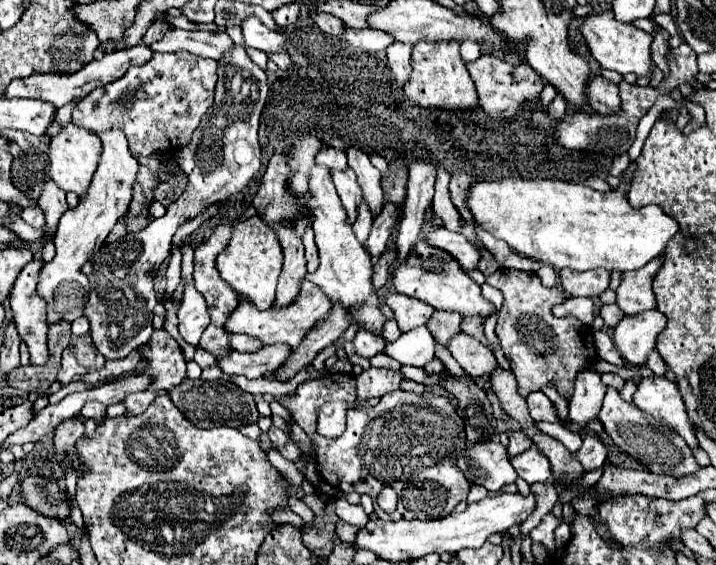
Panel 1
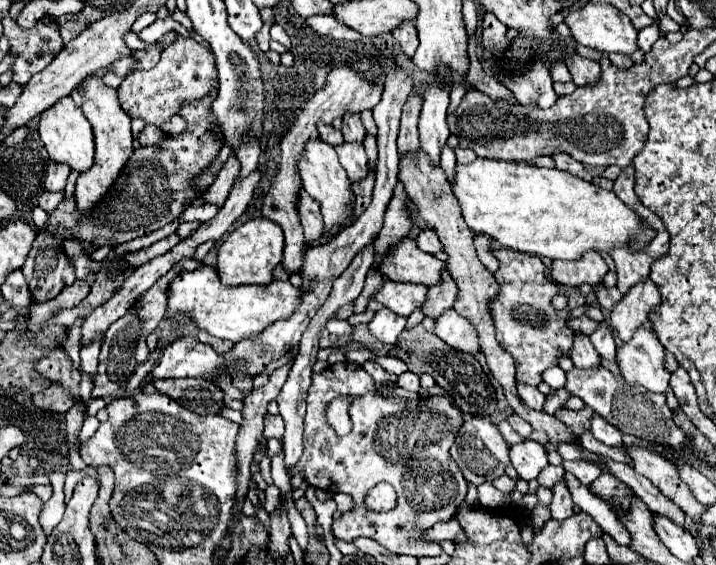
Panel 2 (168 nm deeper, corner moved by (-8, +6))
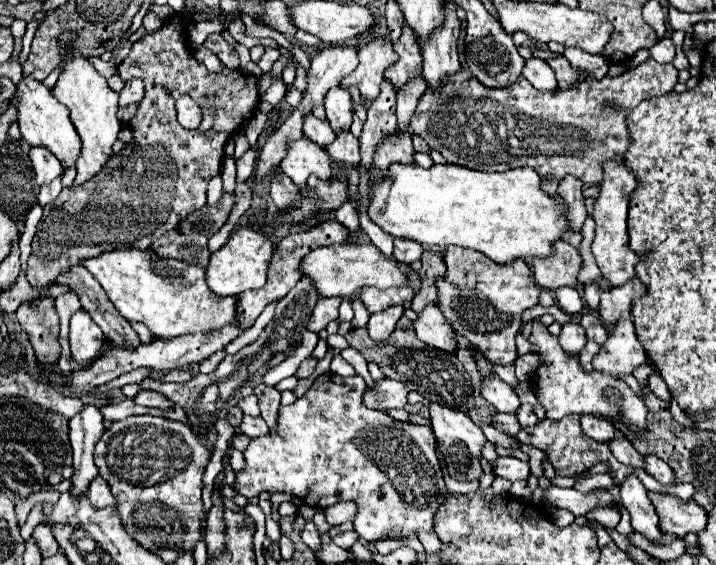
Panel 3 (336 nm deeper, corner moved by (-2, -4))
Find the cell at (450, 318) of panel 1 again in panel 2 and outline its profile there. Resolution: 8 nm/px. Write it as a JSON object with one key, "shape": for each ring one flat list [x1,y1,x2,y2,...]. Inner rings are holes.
{"shape":[[447,270,441,272,443,278,441,278,441,284,435,284,427,290,427,298,421,306,423,314,429,316,429,318,439,318,439,314,443,314,443,310,447,308,453,308,455,304,455,298,457,298,457,290,455,290,455,282,453,278,449,276]]}

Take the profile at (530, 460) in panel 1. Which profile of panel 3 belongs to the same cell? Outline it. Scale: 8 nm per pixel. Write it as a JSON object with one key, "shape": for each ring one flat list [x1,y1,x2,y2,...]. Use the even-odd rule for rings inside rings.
{"shape":[[499,456,493,462,493,472,509,482,517,482,517,480,527,480,531,474,529,462,523,462,515,456]]}

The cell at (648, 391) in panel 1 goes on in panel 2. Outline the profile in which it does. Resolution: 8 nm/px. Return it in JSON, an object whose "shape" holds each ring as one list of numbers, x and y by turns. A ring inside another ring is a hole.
{"shape":[[647,326,635,330,633,338,617,348,615,364,627,382,645,386,651,392,665,392,671,374,663,366,665,350,655,332]]}

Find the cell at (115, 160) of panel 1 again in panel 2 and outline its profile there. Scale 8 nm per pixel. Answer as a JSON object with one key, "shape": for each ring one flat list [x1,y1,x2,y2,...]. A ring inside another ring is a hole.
{"shape":[[99,76,85,78,71,94,69,94,77,106,83,110,85,118,93,126,95,136,95,162,91,170,85,170,77,178,77,202,81,210,87,210,87,206,95,206,99,198,103,198,103,190,115,182,115,176,119,176,119,170,123,170,123,164,127,162,127,156,131,156,133,150,133,138,131,138,131,118,125,114,125,110,119,104,117,90,105,86,105,82]]}

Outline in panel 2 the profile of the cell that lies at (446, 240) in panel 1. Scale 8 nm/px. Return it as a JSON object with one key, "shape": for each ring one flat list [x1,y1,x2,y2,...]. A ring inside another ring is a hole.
{"shape":[[423,230,417,236,417,248,429,254,435,254,439,260,447,260,447,254,443,254,443,246,439,246,439,238,435,234,435,230]]}

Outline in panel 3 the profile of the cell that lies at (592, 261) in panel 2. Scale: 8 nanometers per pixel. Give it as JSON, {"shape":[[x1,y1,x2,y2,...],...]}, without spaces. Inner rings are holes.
{"shape":[[559,240,551,258,533,260,533,276,541,288,559,290,563,286,577,286,577,274,581,266,581,254,569,242]]}

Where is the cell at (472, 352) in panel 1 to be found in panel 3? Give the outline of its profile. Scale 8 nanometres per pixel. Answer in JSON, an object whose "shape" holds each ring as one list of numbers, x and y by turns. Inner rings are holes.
{"shape":[[435,304,427,306,419,314,419,318,413,326,415,326,417,338,423,340,427,346,441,348,443,352,457,352,455,332,453,332,451,324,445,320,439,306,435,306]]}

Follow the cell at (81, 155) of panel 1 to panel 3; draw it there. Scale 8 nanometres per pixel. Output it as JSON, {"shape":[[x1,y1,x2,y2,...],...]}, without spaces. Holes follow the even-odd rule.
{"shape":[[23,76,23,80,17,84,17,94,19,98,19,112,17,112,17,122,21,128,23,138,27,140,29,146,43,146,49,152,57,156,57,160,65,166,71,168,77,162,77,156,81,154,81,140,77,136,77,130,73,128,73,122,69,120,69,108,65,108,57,98,51,94,47,86,37,82,33,76]]}

